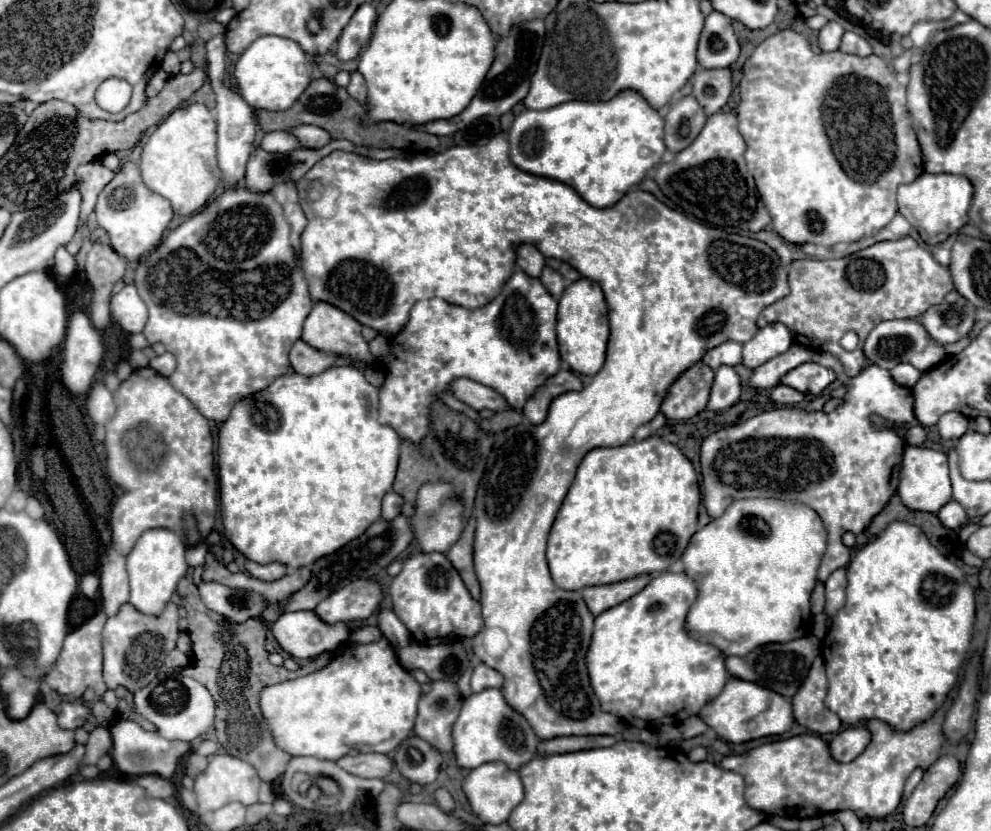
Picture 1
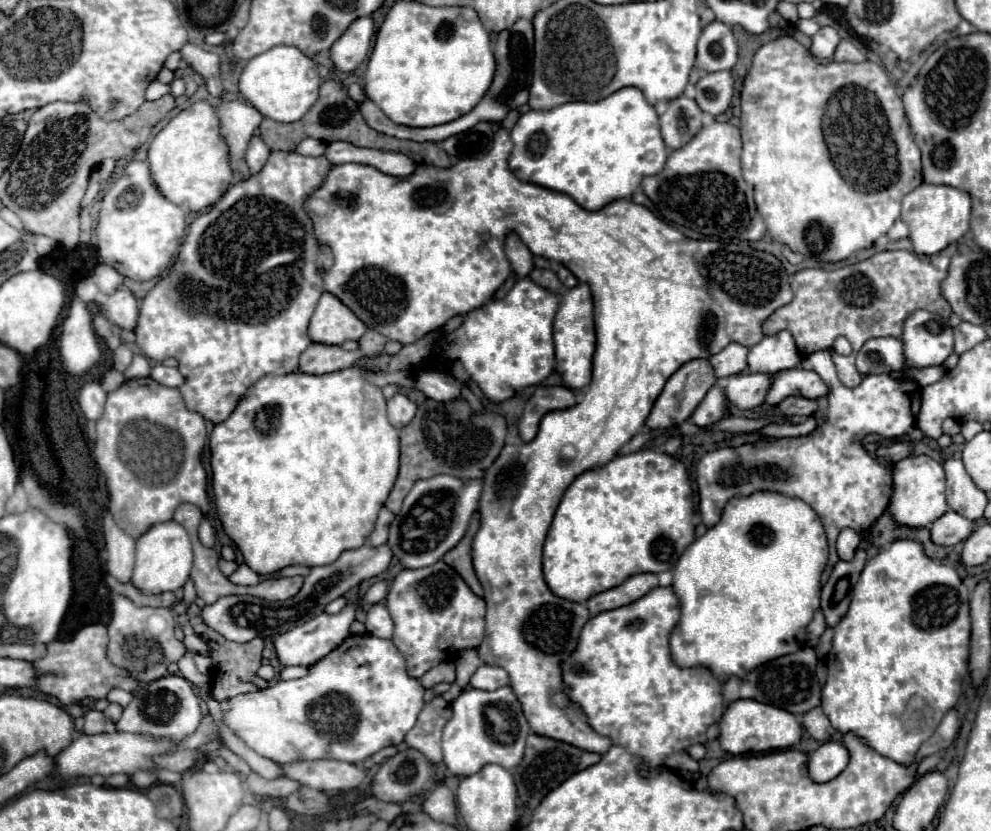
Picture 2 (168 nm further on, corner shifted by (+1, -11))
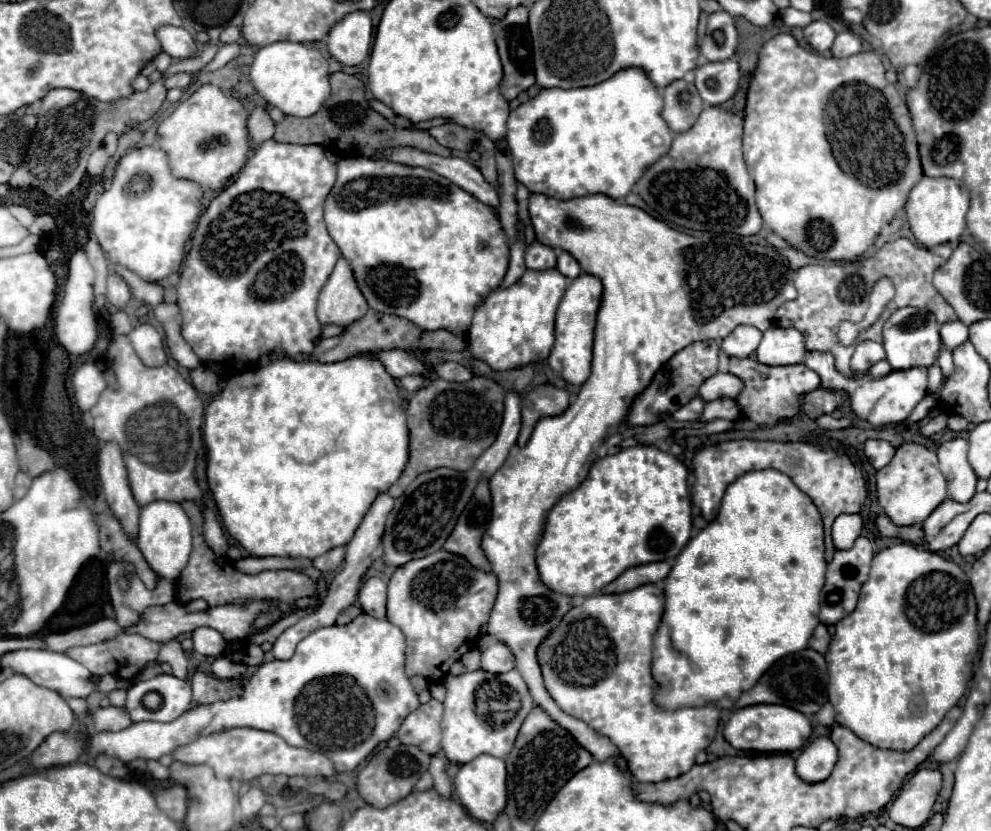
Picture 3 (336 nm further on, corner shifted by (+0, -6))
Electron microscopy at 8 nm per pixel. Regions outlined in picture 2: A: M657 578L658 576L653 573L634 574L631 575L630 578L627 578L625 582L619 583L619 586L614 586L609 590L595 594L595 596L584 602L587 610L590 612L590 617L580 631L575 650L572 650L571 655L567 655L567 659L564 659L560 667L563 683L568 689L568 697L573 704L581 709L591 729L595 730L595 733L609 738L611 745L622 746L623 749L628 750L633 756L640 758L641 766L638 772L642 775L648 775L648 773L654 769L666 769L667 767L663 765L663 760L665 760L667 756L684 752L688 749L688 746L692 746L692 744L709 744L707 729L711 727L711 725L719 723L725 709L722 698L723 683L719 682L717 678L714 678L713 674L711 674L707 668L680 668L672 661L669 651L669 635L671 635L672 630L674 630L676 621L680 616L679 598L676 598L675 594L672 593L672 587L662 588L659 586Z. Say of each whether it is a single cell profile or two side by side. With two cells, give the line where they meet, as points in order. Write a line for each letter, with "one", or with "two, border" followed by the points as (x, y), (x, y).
A: two, border (659, 586), (647, 591), (629, 603), (605, 609), (590, 616)

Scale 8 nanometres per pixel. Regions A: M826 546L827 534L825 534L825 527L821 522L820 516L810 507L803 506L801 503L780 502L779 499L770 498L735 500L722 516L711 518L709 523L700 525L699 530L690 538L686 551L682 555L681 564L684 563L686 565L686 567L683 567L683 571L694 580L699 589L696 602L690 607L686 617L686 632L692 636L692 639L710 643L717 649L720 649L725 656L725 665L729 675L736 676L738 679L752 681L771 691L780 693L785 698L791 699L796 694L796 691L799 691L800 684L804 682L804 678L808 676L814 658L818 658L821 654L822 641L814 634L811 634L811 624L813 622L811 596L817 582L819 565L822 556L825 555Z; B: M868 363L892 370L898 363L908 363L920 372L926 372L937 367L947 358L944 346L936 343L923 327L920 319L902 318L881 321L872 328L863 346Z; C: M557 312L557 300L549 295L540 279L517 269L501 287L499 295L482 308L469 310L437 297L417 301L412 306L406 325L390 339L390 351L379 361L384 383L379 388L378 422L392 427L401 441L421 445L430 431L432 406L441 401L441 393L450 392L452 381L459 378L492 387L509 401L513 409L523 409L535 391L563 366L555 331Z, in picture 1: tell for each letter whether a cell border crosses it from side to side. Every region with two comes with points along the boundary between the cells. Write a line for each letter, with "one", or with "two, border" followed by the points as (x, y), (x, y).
A: two, border (810, 634), (785, 642), (761, 644), (743, 655), (729, 654), (725, 656)
B: one
C: one

